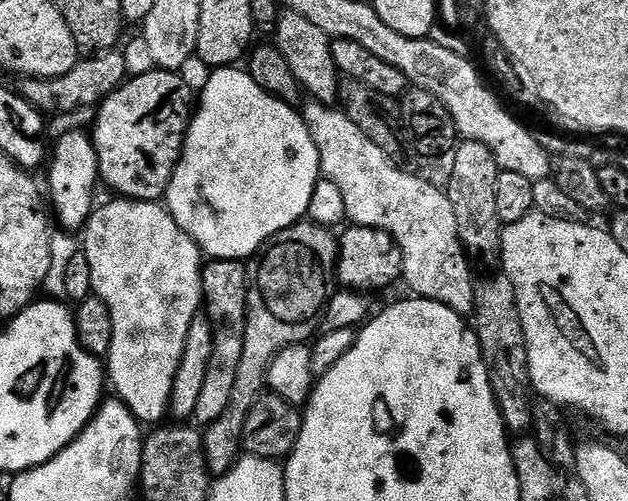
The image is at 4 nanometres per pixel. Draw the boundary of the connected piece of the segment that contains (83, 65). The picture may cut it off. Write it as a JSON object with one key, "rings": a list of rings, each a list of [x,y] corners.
{"rings":[[[122,49],[105,50],[101,54],[84,57],[76,66],[69,68],[65,76],[56,78],[23,78],[17,93],[30,106],[44,115],[75,114],[86,106],[98,107],[114,90],[118,90],[129,75],[126,70],[125,56]]]}

